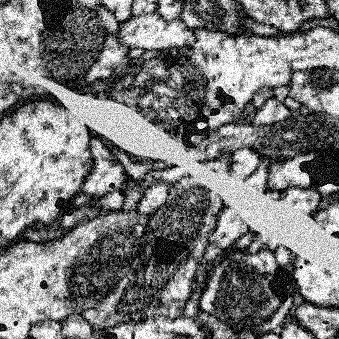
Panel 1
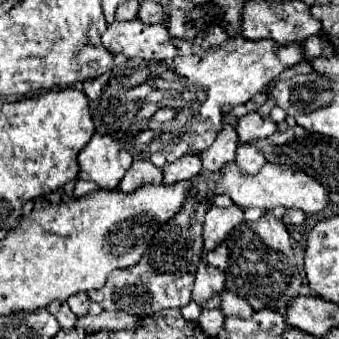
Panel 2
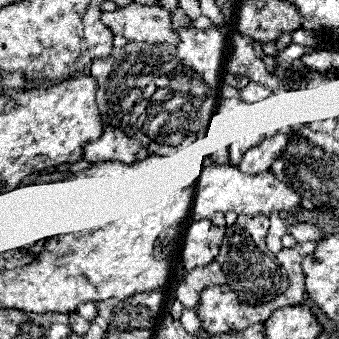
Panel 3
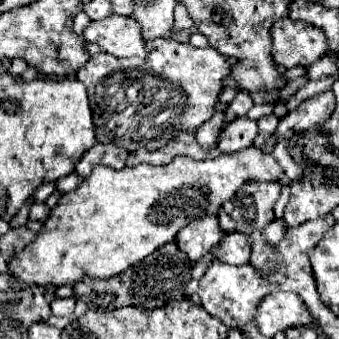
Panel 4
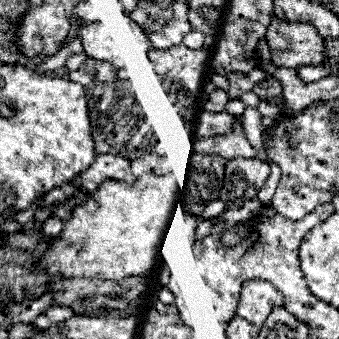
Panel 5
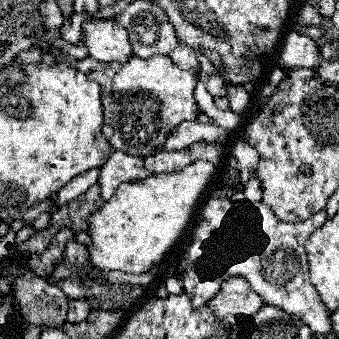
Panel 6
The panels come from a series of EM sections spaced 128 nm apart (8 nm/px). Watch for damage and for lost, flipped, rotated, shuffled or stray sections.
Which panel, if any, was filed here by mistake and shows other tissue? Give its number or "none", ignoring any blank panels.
none

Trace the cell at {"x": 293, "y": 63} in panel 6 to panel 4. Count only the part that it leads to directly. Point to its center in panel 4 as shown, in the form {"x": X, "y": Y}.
{"x": 294, "y": 44}

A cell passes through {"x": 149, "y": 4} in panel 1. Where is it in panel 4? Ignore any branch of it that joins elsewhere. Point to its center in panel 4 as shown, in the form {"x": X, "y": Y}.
{"x": 99, "y": 8}

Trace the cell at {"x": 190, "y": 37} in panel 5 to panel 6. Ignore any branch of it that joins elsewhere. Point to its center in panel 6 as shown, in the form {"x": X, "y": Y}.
{"x": 185, "y": 57}

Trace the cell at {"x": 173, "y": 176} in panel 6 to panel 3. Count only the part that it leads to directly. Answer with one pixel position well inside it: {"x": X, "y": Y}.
{"x": 134, "y": 248}

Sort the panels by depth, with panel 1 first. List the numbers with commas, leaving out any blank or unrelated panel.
1, 2, 3, 4, 5, 6

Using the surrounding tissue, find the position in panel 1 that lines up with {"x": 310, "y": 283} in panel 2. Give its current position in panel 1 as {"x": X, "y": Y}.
{"x": 305, "y": 292}

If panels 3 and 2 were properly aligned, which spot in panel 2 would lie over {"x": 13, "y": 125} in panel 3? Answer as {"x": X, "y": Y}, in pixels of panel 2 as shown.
{"x": 7, "y": 131}

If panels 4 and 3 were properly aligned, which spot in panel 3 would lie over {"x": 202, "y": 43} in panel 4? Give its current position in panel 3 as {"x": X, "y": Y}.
{"x": 215, "y": 33}

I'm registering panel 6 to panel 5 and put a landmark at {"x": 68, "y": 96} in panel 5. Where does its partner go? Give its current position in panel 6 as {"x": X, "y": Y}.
{"x": 84, "y": 99}

